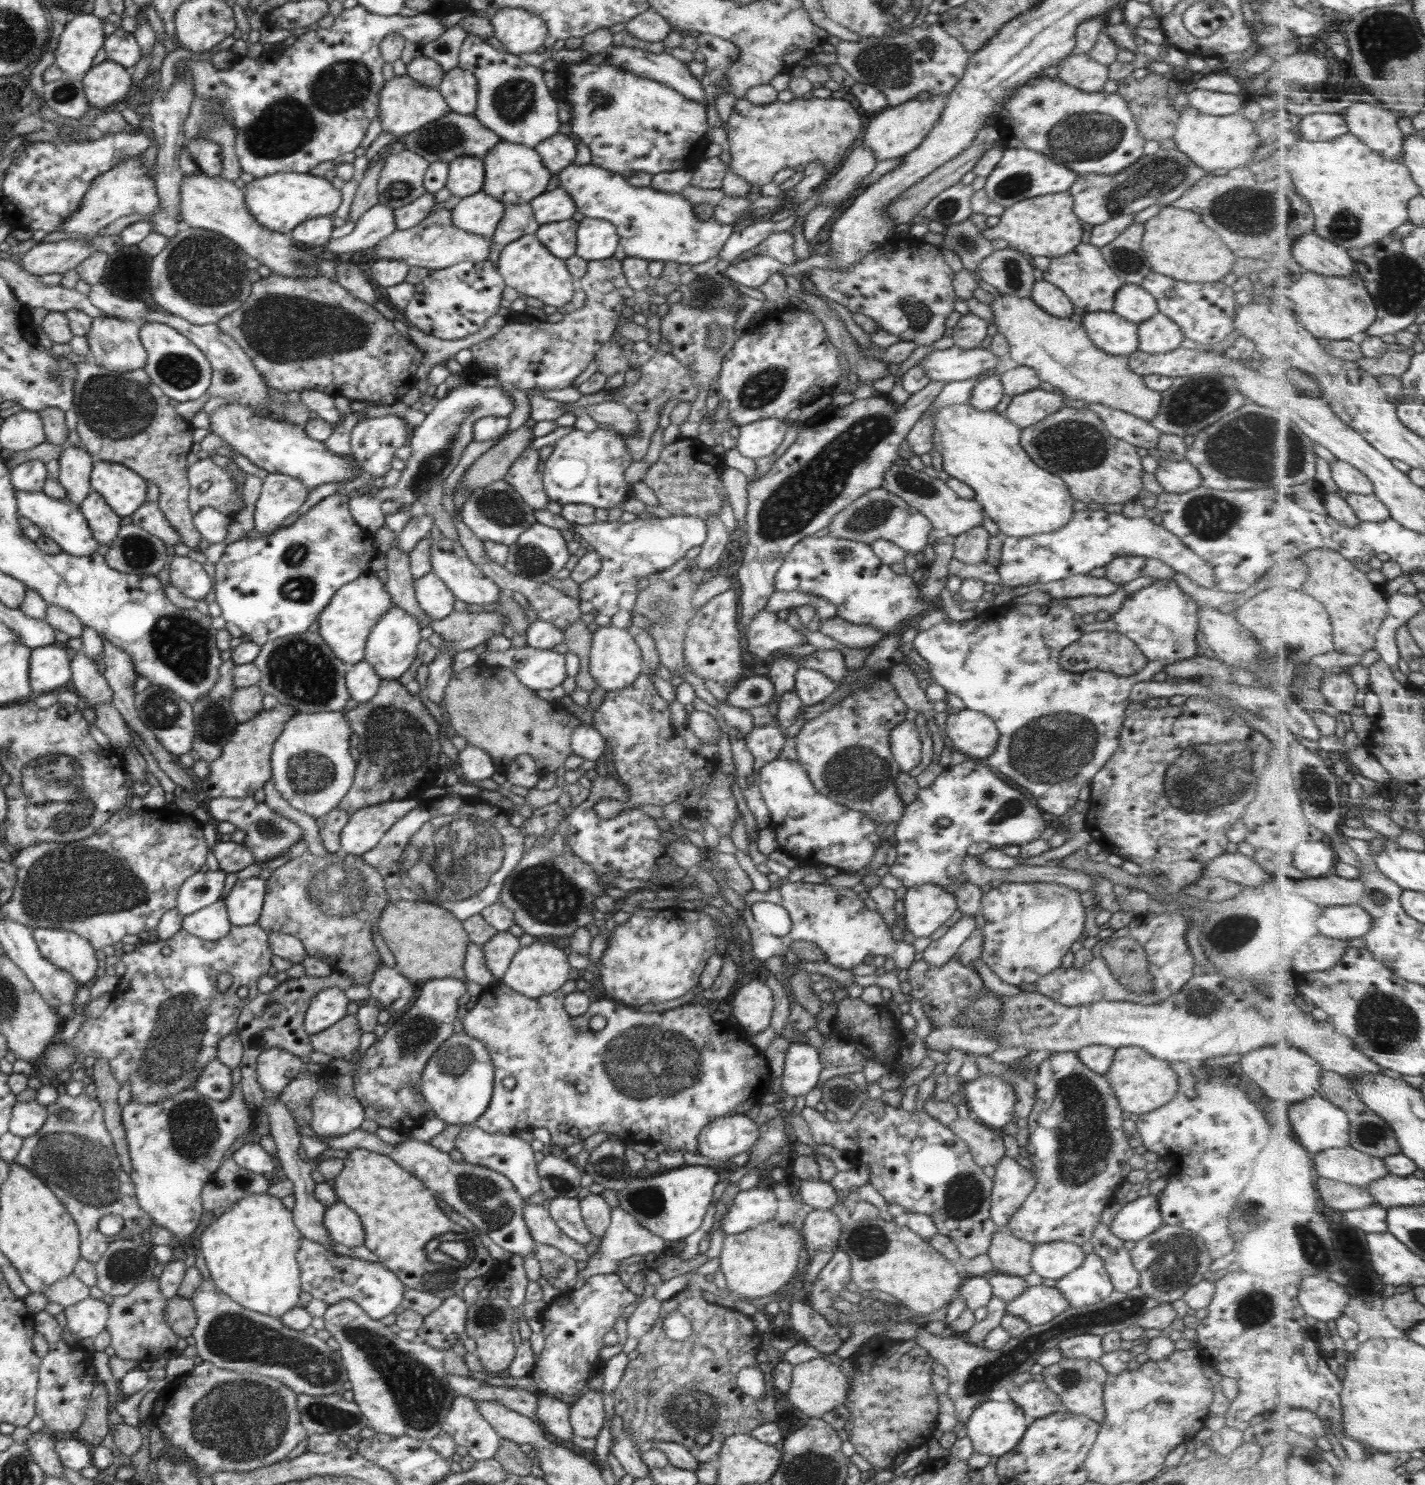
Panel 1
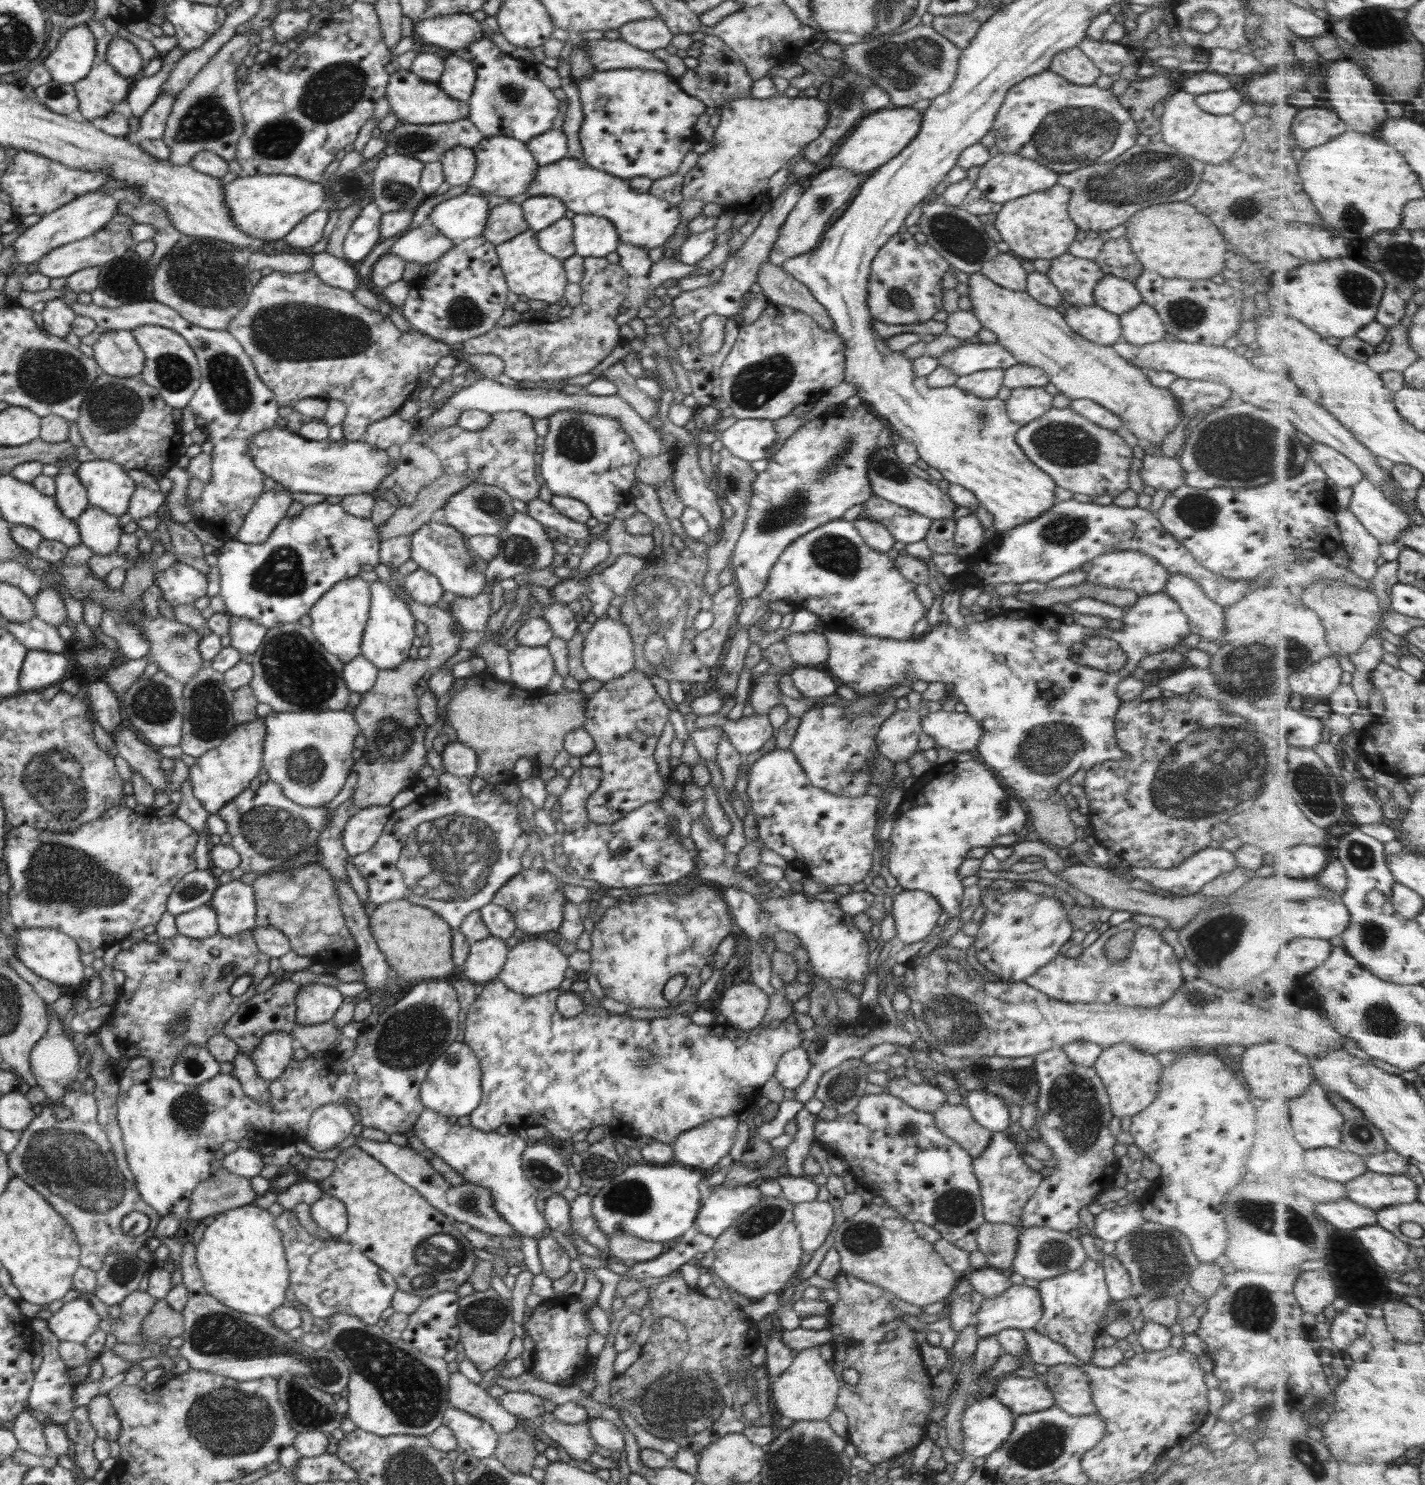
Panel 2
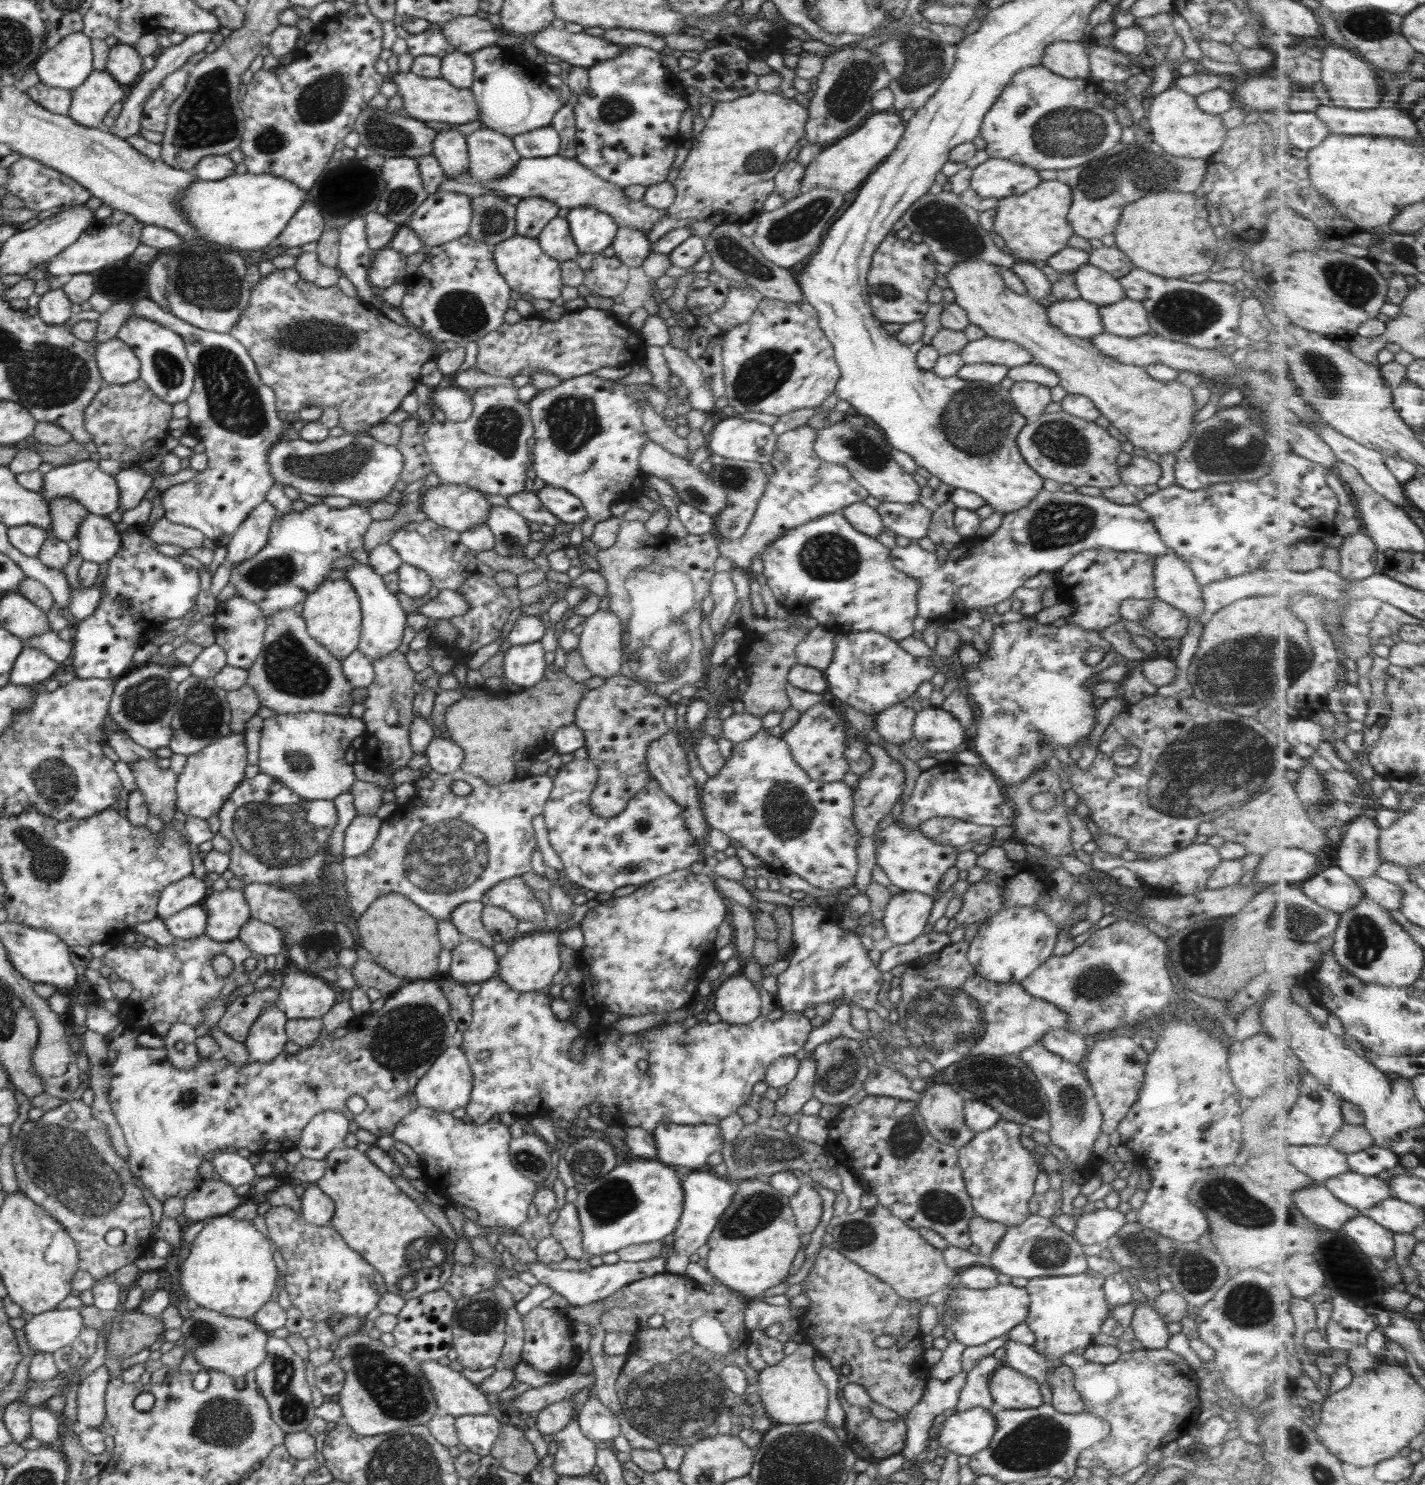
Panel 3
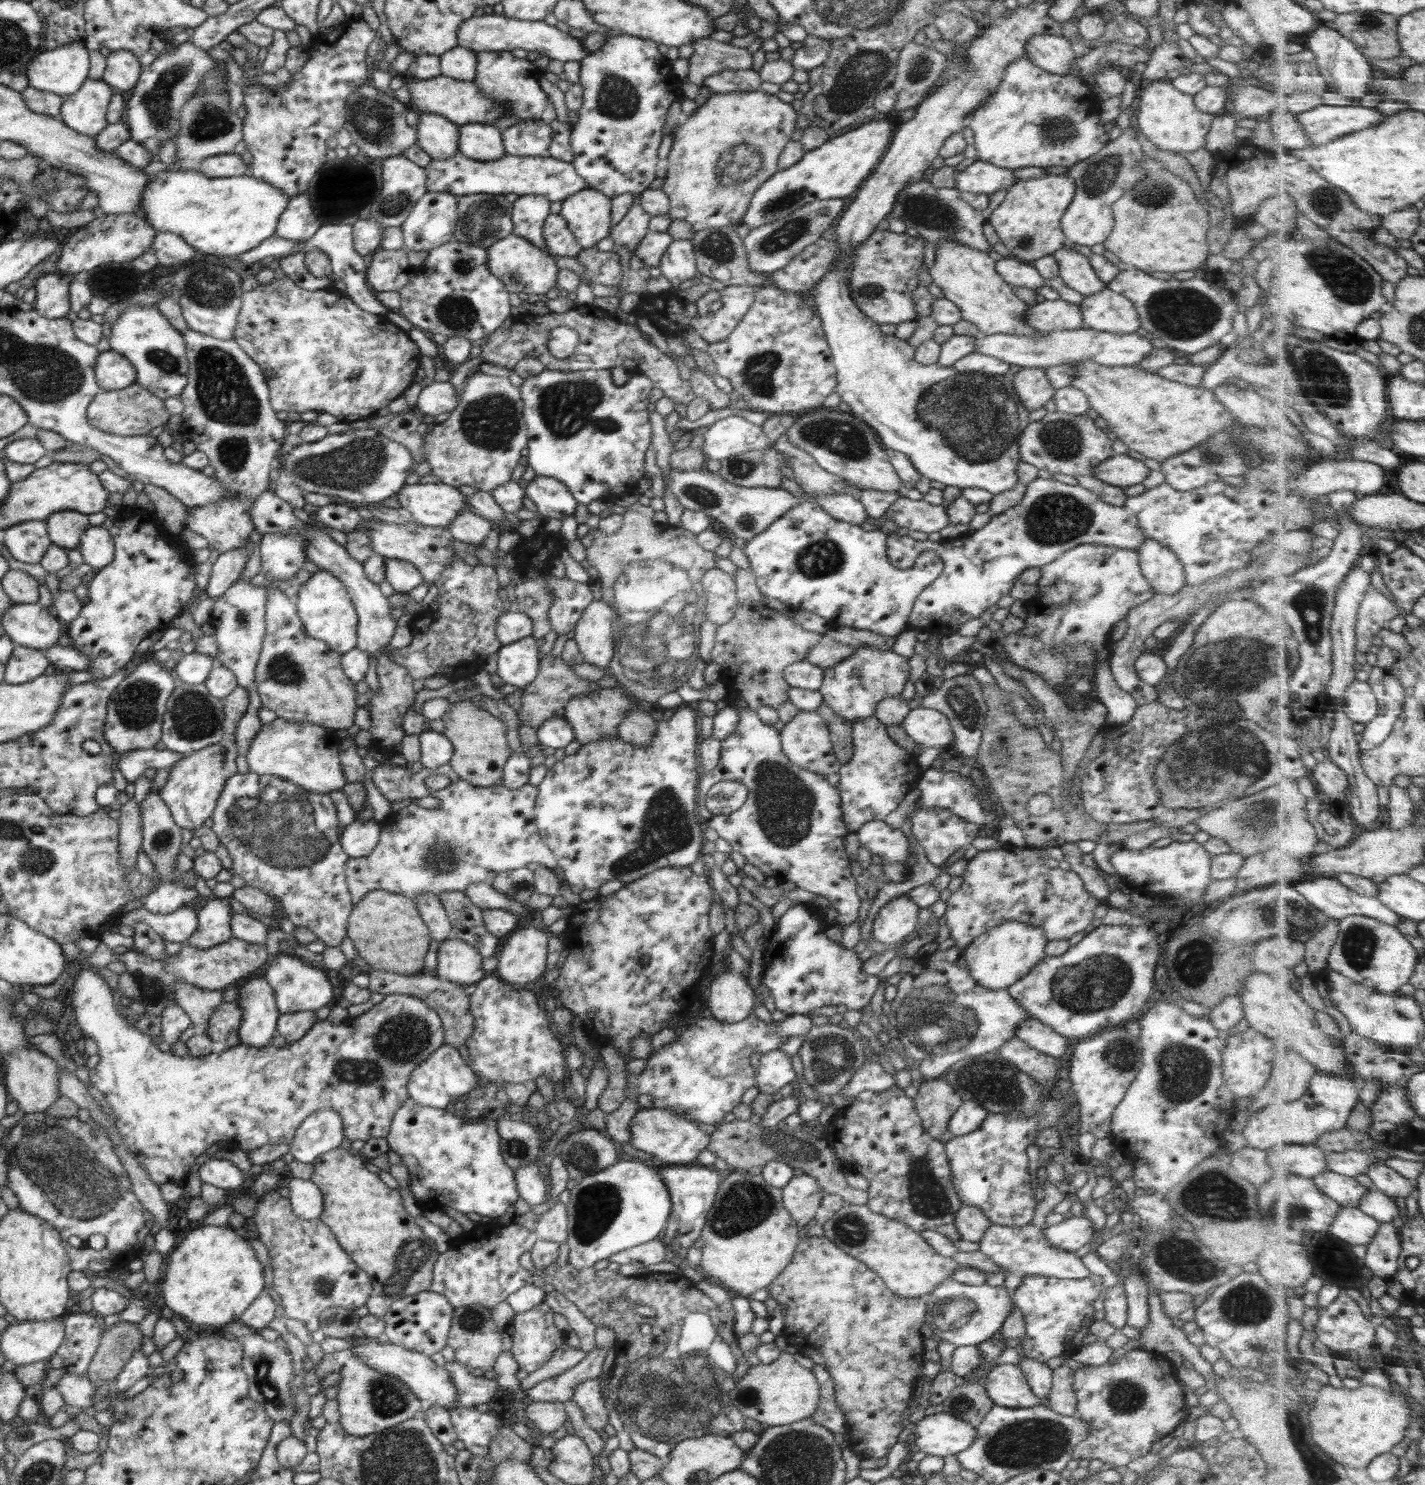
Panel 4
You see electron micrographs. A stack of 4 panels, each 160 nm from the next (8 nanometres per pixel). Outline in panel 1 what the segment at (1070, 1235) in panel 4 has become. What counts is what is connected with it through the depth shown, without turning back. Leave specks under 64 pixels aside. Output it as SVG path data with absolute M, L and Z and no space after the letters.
M1141 1194L1122 1207L1110 1222L1112 1235L1127 1241L1142 1240L1152 1234L1164 1221L1160 1217L1157 1195Z

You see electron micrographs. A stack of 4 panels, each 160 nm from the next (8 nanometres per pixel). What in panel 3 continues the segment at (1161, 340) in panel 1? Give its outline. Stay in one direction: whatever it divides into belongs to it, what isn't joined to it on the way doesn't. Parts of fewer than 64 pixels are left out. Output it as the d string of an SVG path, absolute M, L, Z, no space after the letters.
M1126 297L1112 304L1100 305L1104 330L1123 337L1142 336L1151 333L1148 314L1143 304Z

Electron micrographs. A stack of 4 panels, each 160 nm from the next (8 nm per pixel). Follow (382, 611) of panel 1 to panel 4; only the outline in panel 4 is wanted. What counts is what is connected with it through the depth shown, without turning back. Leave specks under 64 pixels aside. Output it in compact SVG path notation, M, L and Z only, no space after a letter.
M328 571L314 573L298 590L294 601L306 635L322 640L340 656L357 647L358 613L341 580Z

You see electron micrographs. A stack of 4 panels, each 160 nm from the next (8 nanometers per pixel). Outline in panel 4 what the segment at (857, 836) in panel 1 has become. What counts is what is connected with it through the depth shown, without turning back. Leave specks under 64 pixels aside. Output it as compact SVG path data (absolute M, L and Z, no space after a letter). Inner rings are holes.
M742 709L738 711L738 716L734 732L721 742L721 756L716 768L705 770L697 782L697 817L705 828L716 830L720 838L732 845L732 851L743 854L746 862L756 866L766 878L774 877L779 883L792 882L797 888L827 898L832 908L838 911L836 924L844 929L858 918L861 898L856 893L860 880L850 873L850 859L843 845L849 830L843 821L839 790L830 785L824 775L790 762L782 751L778 730L764 724L752 709ZM721 780L744 784L748 789L748 798L736 812L726 816L712 816L704 806L704 799L710 787Z

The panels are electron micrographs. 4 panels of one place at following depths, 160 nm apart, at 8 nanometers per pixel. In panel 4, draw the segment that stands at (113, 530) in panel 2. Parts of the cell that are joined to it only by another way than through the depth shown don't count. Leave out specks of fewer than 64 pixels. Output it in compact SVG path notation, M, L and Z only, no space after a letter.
M90 525L80 537L77 549L84 562L97 571L112 562L115 546L108 529L100 525Z

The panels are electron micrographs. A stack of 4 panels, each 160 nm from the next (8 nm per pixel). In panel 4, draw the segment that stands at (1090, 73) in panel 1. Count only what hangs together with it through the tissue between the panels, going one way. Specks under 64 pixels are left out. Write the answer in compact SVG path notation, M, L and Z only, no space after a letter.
M1046 33L1031 36L1025 42L1025 56L1046 72L1059 75L1070 74L1076 58L1066 37Z

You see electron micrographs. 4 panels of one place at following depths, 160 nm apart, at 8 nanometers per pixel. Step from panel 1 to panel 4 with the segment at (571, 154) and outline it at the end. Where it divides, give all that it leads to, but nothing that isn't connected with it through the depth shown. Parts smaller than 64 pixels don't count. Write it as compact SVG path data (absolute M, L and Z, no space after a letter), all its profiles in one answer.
M520 121L502 134L504 151L514 156L548 157L552 128L542 121Z

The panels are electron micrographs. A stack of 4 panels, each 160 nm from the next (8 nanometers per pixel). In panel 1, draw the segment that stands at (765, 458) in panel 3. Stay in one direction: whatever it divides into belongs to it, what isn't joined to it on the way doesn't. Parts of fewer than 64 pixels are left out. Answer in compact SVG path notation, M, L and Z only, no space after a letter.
M770 418L740 425L739 428L735 448L742 456L756 460L773 454L783 441L788 427L783 419Z

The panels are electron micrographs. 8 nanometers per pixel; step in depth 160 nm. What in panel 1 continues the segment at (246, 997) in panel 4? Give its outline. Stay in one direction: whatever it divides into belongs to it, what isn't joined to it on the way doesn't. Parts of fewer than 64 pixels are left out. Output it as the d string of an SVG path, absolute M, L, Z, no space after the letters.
M269 1048L262 1052L262 1054L259 1054L256 1070L257 1082L264 1092L280 1093L290 1084L290 1080L294 1080L300 1071L305 1070L305 1059L283 1048Z

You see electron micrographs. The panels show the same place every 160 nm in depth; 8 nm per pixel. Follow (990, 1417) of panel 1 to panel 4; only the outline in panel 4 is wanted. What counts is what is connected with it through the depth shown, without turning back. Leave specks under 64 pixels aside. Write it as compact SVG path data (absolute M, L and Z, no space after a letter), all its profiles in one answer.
M946 1412L925 1416L915 1422L914 1447L930 1456L952 1456L966 1450L974 1442L977 1429L971 1422Z

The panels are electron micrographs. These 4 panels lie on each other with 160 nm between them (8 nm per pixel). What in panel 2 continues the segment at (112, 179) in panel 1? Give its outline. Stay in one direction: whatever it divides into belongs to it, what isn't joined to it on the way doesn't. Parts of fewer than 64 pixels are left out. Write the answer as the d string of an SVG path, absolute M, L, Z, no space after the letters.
M98 189L98 191L76 198L66 206L60 206L51 214L42 216L38 223L24 230L13 242L16 252L13 258L14 263L24 263L33 267L38 263L38 260L46 257L50 251L54 251L54 248L92 236L119 213L118 203L119 201L116 201L112 196Z

